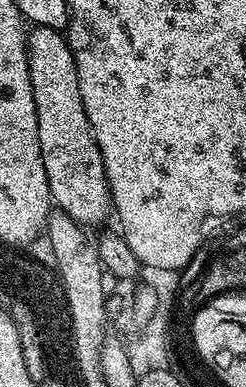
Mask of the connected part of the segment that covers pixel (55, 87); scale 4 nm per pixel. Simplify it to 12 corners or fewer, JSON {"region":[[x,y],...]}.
{"region":[[27,33],[51,202],[84,229],[113,212],[77,62]]}

